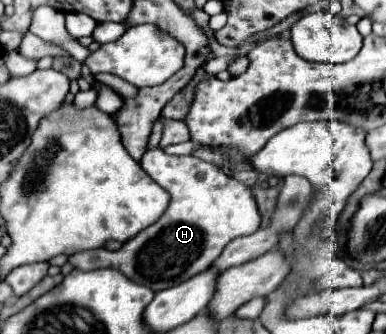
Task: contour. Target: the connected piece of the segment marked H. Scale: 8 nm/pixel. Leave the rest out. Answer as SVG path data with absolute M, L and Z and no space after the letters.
M153 149L141 157L141 167L171 195L165 213L157 223L125 241L117 251L89 249L71 255L69 263L73 267L81 271L113 267L135 283L163 291L205 271L229 241L259 229L261 217L251 189L225 175L217 165L193 155L173 157L161 149Z

